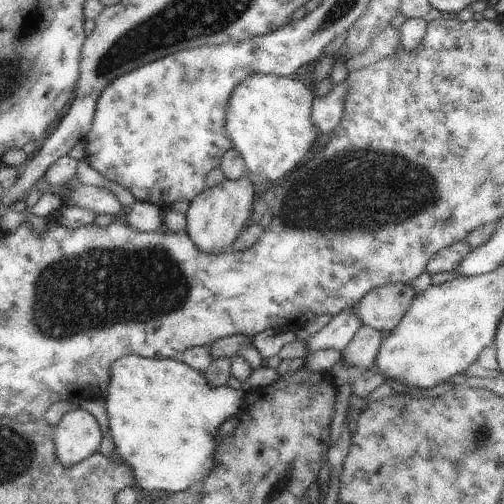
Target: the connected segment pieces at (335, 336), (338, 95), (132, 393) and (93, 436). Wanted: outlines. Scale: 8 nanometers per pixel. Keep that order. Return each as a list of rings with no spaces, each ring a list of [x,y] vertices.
[[[357,304],[354,308],[340,311],[340,314],[333,316],[320,331],[303,340],[304,348],[306,348],[304,362],[312,353],[326,349],[336,349],[342,352],[350,344],[352,337],[363,326],[355,314],[356,309]]]
[[[347,79],[334,88],[328,96],[315,100],[311,108],[311,120],[315,121],[315,126],[319,129],[322,136],[330,134],[333,128],[341,121],[343,111],[343,100],[349,89]]]
[[[124,355],[120,359],[113,362],[113,367],[109,368],[109,383],[103,392],[103,398],[105,400],[106,414],[109,422],[109,433],[111,439],[115,444],[115,452],[120,457],[120,460],[128,463],[133,468],[135,474],[134,481],[142,488],[150,490],[159,490],[166,492],[166,495],[171,492],[178,492],[195,488],[202,479],[205,479],[206,475],[213,469],[215,465],[215,457],[213,452],[219,445],[219,442],[215,442],[216,428],[222,424],[225,420],[228,420],[230,416],[235,416],[240,410],[245,392],[242,390],[231,388],[229,385],[222,385],[221,387],[210,388],[207,385],[204,374],[200,374],[199,370],[193,369],[188,363],[182,362],[176,359],[157,359],[148,358],[138,355]]]
[[[76,409],[63,415],[53,430],[57,459],[65,467],[71,467],[99,450],[100,428],[90,412]]]

